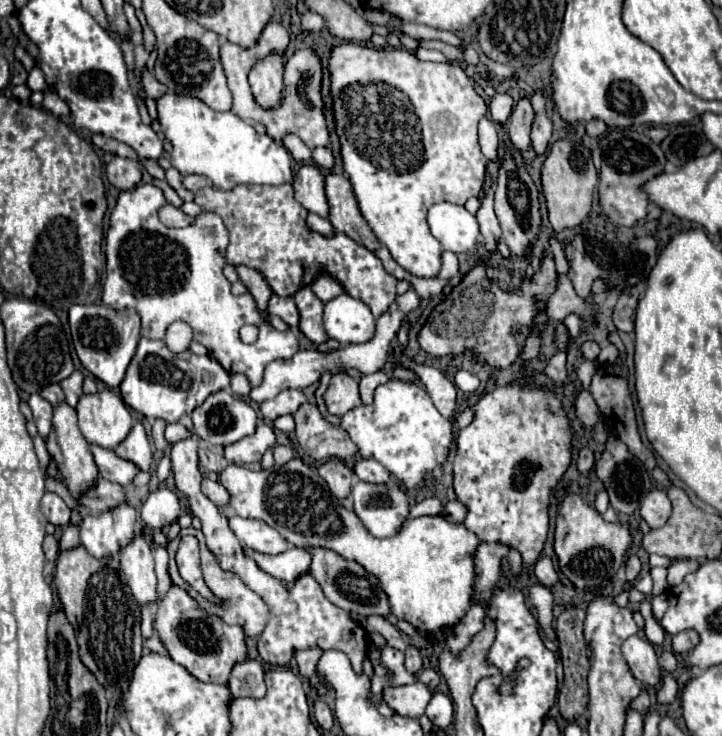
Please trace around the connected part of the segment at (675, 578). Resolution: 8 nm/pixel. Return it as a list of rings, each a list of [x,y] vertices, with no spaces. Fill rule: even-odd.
[[[680,560],[680,562],[674,562],[668,568],[668,584],[670,586],[680,584],[684,580],[684,576],[690,574],[690,572],[696,572],[696,568],[700,568],[700,564],[696,560]]]

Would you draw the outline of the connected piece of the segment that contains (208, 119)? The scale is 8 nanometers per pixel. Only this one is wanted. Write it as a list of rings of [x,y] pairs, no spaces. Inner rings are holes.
[[[164,94],[158,100],[158,120],[166,140],[172,144],[172,168],[182,176],[206,176],[218,190],[232,190],[242,184],[280,186],[292,182],[292,158],[288,150],[270,136],[258,134],[232,112],[214,112],[192,96]]]

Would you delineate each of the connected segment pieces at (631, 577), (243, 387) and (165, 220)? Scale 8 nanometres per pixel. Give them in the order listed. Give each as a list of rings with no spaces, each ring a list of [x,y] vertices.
[[[634,554],[628,556],[628,560],[626,560],[626,578],[628,578],[628,582],[634,582],[638,578],[640,570],[642,570],[642,564],[640,564],[638,556],[634,556]]]
[[[232,376],[232,392],[238,396],[248,396],[250,394],[250,384],[244,380],[244,376]]]
[[[166,204],[162,210],[160,210],[160,222],[168,228],[186,228],[188,224],[194,224],[194,218],[184,214],[182,210],[174,208],[172,204]]]

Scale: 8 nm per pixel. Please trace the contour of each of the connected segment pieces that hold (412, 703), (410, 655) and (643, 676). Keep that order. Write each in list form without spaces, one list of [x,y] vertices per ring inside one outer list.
[[[414,682],[400,688],[386,688],[384,700],[390,708],[394,708],[396,714],[406,718],[420,718],[428,706],[428,700],[432,698],[432,692],[426,684]]]
[[[408,646],[405,654],[405,668],[410,674],[416,674],[422,668],[422,658],[418,650],[414,646]]]
[[[640,636],[628,638],[622,646],[622,654],[624,654],[634,678],[642,686],[652,686],[660,680],[660,666],[658,666],[656,650],[646,638],[640,638]]]

